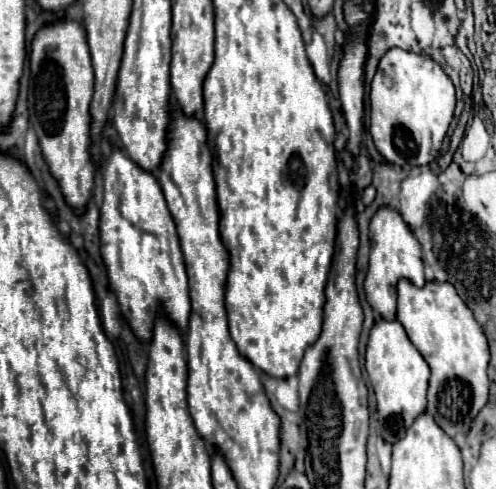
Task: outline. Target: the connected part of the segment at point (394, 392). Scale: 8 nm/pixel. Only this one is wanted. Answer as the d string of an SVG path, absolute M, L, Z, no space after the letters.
M379 320L375 322L369 334L365 368L369 374L369 382L375 390L375 398L377 398L381 434L387 442L393 444L405 436L405 430L425 410L429 366L425 358L419 354L419 350L415 350L411 340L407 338L407 332L397 320L391 320L391 322Z

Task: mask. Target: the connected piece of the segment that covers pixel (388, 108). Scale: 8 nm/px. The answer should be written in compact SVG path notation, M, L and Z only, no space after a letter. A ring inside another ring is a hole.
M391 48L379 62L379 70L371 82L371 136L379 154L401 168L413 168L433 162L455 110L455 86L445 70L429 56ZM383 76L395 80L393 88L385 88Z

